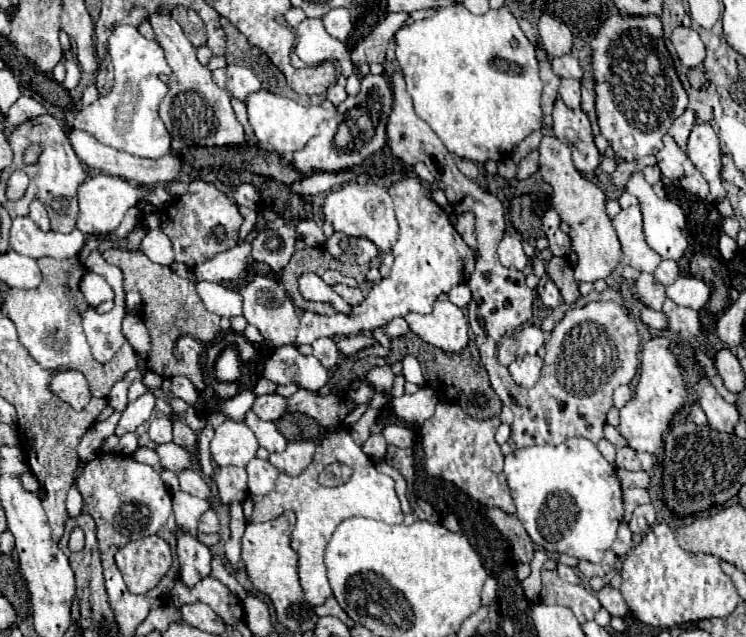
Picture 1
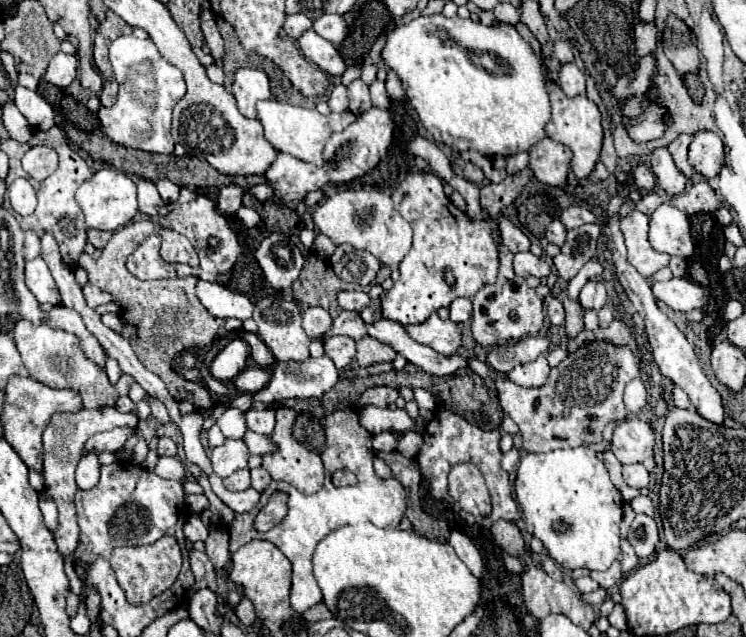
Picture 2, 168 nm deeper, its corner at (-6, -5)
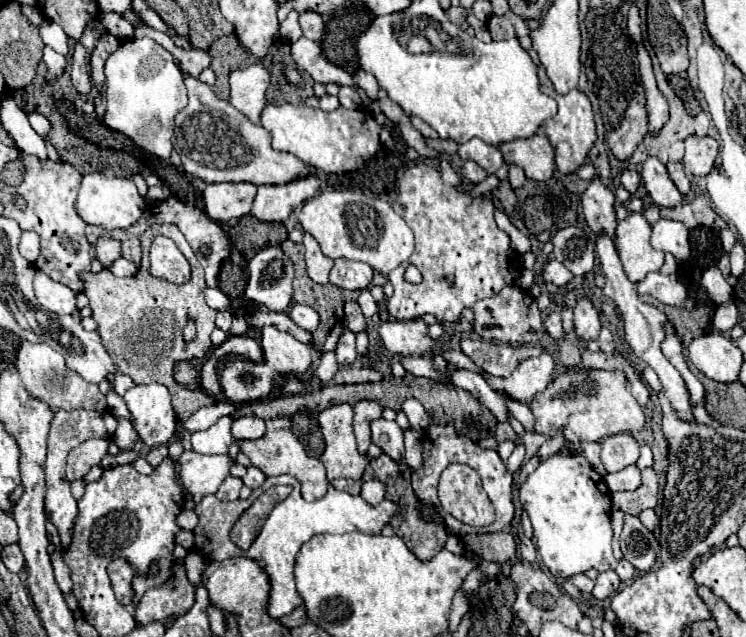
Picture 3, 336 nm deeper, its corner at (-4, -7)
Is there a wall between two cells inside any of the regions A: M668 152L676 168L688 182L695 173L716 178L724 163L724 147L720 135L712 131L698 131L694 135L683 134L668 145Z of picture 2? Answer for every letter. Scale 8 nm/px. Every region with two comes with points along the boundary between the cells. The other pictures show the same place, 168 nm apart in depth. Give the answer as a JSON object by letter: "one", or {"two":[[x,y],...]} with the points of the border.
{"A":{"two":[[693,135],[688,146],[688,162],[696,172]]}}

